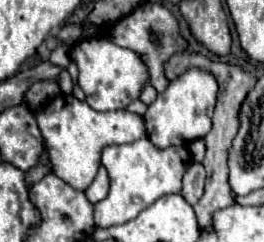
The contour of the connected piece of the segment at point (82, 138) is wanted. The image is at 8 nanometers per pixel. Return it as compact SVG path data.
M55 96L49 102L59 102L59 106L47 104L47 108L35 112L39 130L45 140L45 150L49 154L53 172L77 190L87 190L95 180L101 166L101 150L105 146L127 144L145 136L143 116L139 114L131 114L127 110L95 112L75 96Z

